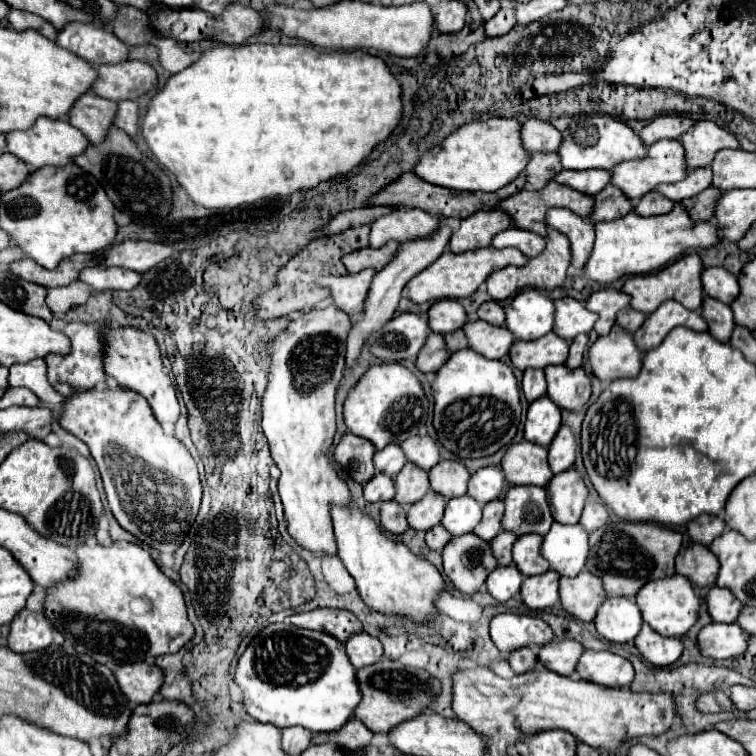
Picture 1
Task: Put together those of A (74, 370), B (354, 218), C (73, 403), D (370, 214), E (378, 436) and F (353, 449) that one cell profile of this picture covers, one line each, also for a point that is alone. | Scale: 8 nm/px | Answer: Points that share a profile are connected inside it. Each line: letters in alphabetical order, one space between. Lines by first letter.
A
B D
C
E
F

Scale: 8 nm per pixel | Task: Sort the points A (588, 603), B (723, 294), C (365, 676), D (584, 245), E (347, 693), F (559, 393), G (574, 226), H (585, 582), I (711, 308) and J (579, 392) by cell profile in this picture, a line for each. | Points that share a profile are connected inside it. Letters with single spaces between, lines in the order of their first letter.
A H
B
C
D G
E
F J
I

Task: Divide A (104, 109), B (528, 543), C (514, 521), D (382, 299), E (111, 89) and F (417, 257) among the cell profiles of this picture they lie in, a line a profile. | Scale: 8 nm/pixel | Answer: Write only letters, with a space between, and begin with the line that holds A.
A
B
C
D F
E

